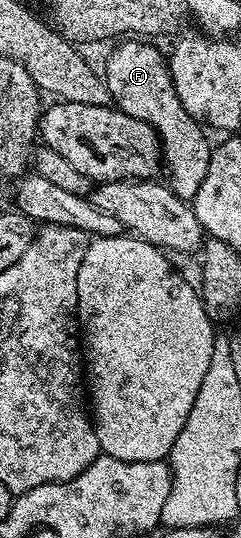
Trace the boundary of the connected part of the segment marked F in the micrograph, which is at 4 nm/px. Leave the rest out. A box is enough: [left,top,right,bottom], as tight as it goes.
[104,38,213,201]

